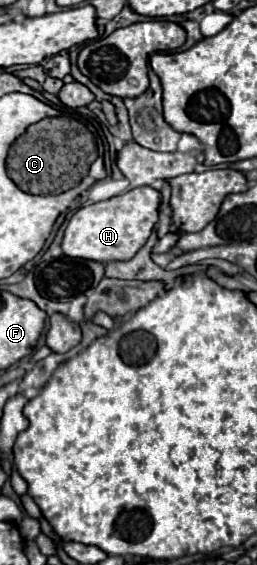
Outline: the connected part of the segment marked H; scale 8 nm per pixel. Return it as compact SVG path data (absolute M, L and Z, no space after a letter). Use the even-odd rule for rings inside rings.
M150 186L134 188L110 200L82 206L66 226L62 238L62 252L70 258L96 260L102 264L114 260L130 260L150 238L152 228L158 222L158 206L160 192Z

